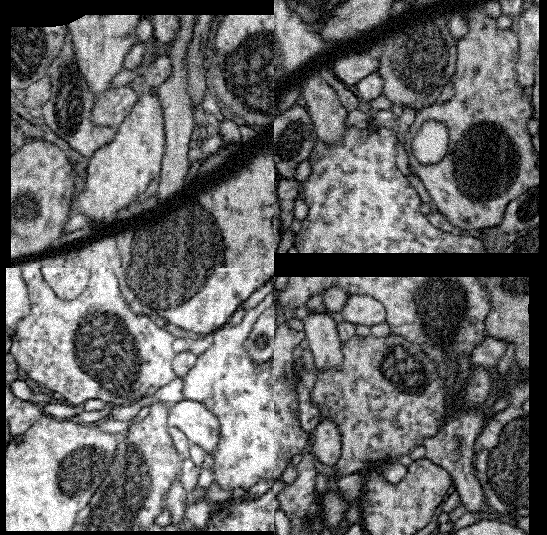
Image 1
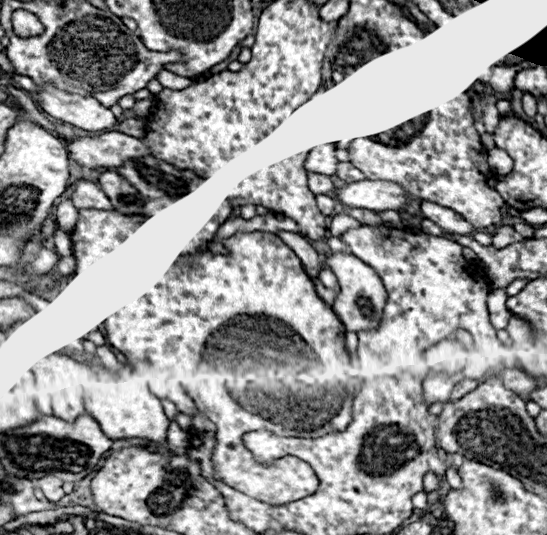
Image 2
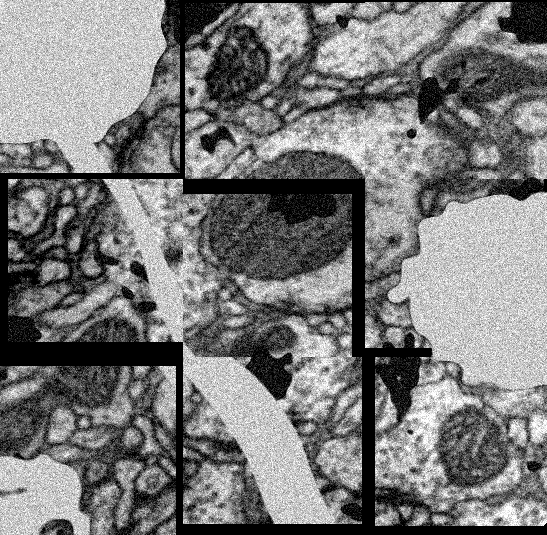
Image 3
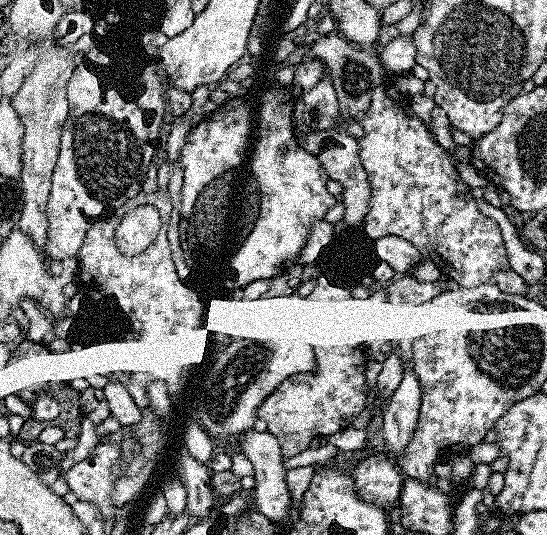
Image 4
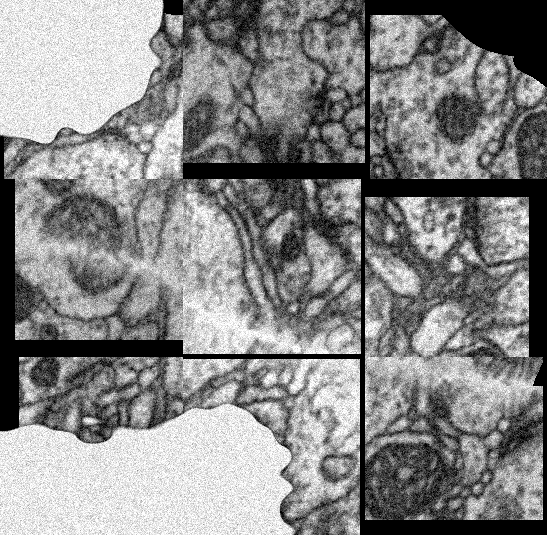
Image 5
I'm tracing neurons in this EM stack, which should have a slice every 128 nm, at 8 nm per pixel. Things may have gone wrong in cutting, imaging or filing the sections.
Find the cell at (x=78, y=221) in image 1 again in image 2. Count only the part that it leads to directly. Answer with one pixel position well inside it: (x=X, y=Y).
(x=178, y=439)

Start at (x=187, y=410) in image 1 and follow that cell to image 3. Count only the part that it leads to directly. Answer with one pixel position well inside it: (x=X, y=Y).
(x=171, y=408)

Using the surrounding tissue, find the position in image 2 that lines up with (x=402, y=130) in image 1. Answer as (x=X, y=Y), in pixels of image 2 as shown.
(x=163, y=78)

